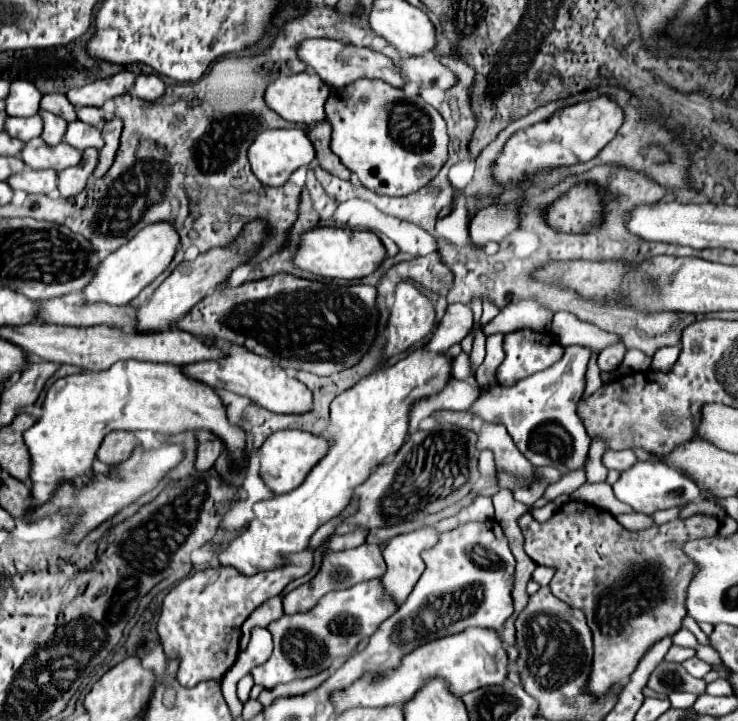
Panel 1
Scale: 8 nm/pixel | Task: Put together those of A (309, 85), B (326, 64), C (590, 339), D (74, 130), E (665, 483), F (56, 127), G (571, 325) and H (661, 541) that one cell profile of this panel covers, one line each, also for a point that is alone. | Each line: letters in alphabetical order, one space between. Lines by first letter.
A
B
C G
D
E
F
H

